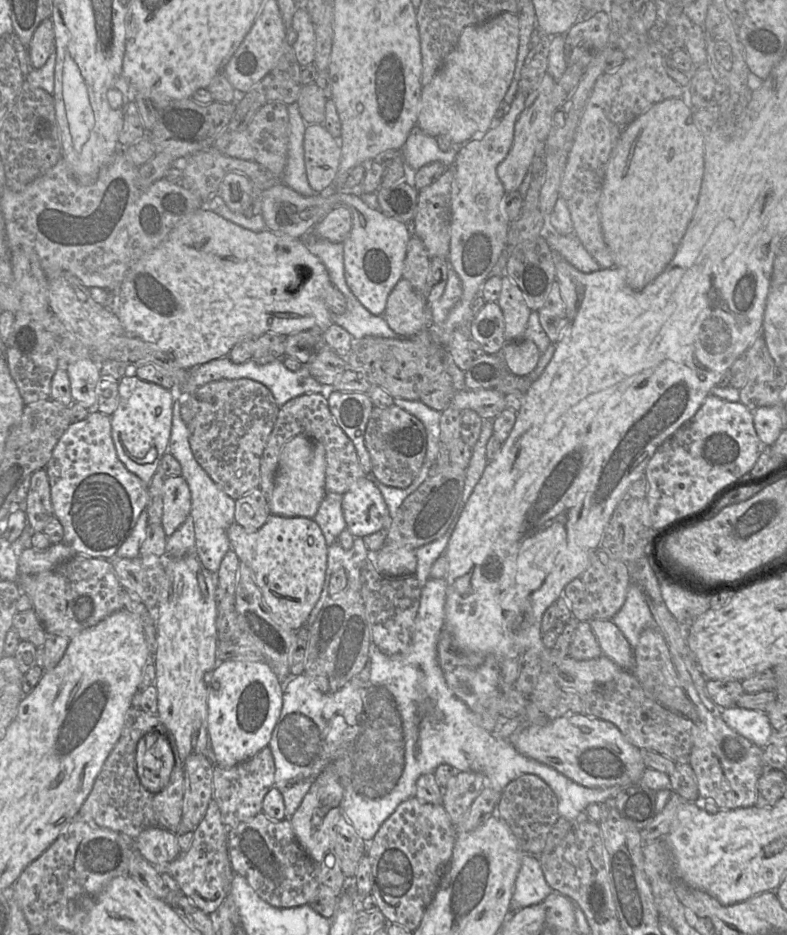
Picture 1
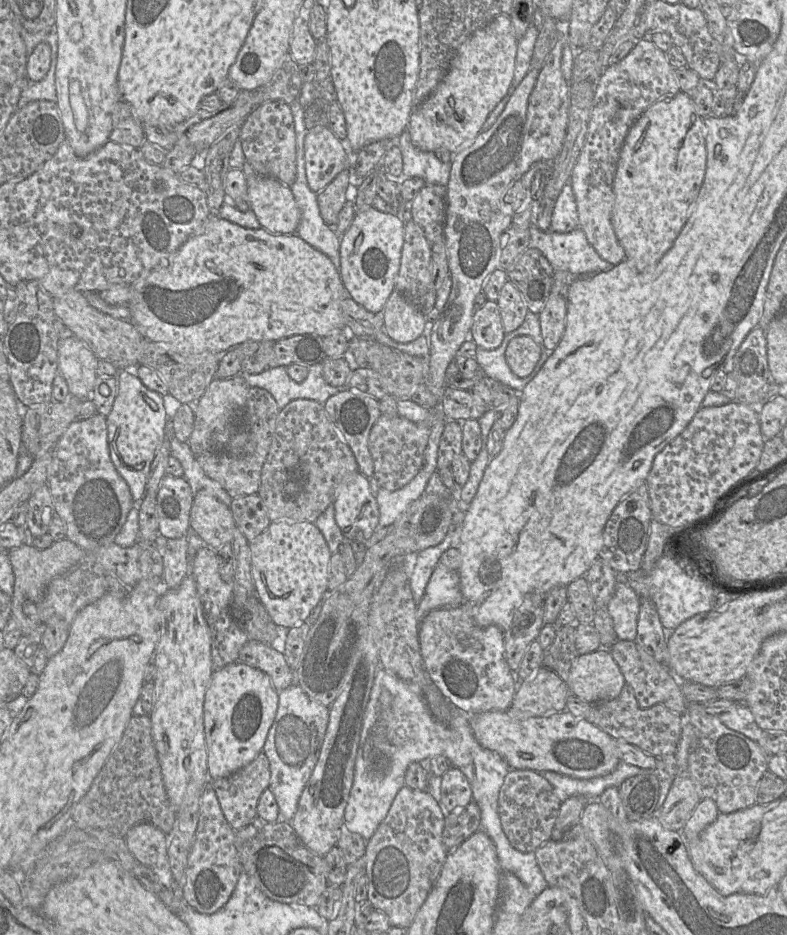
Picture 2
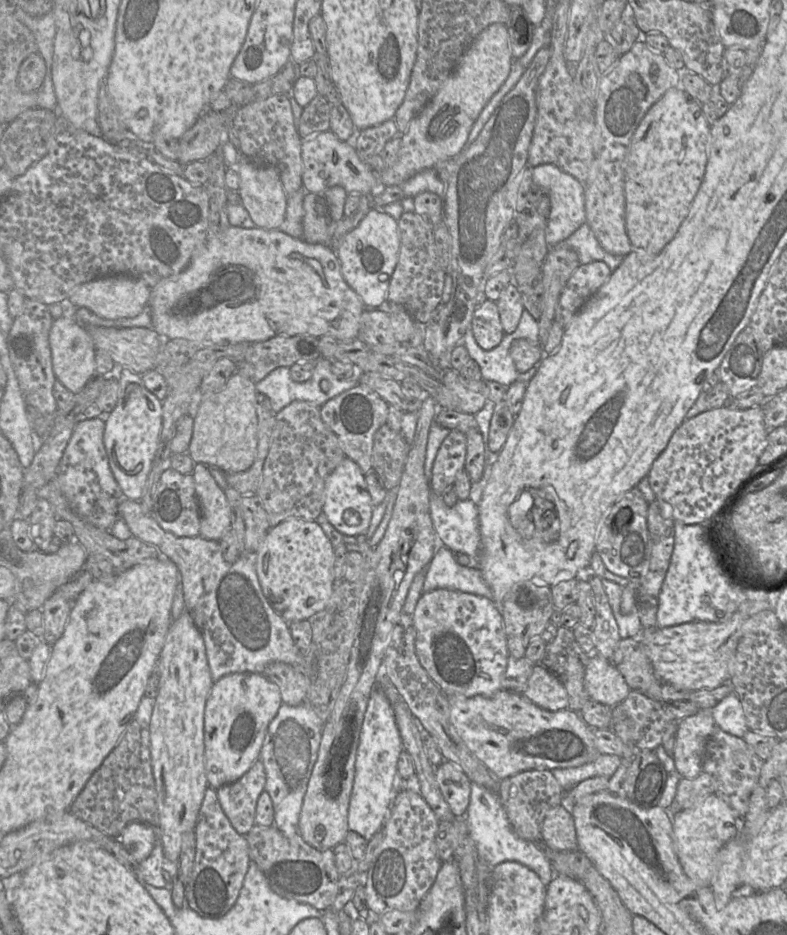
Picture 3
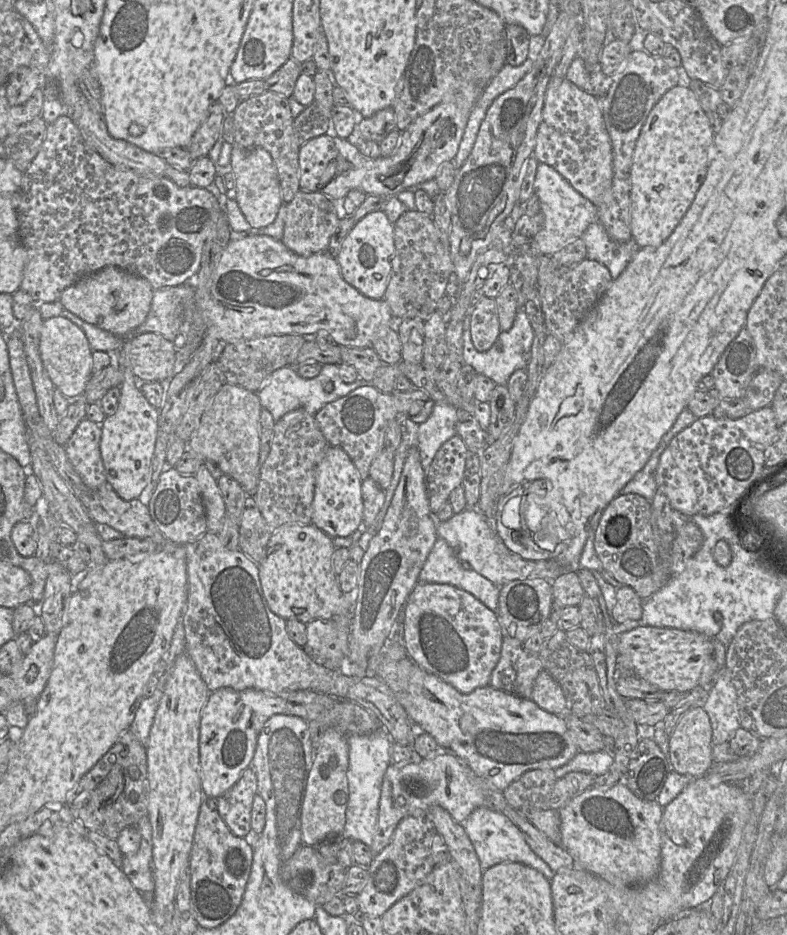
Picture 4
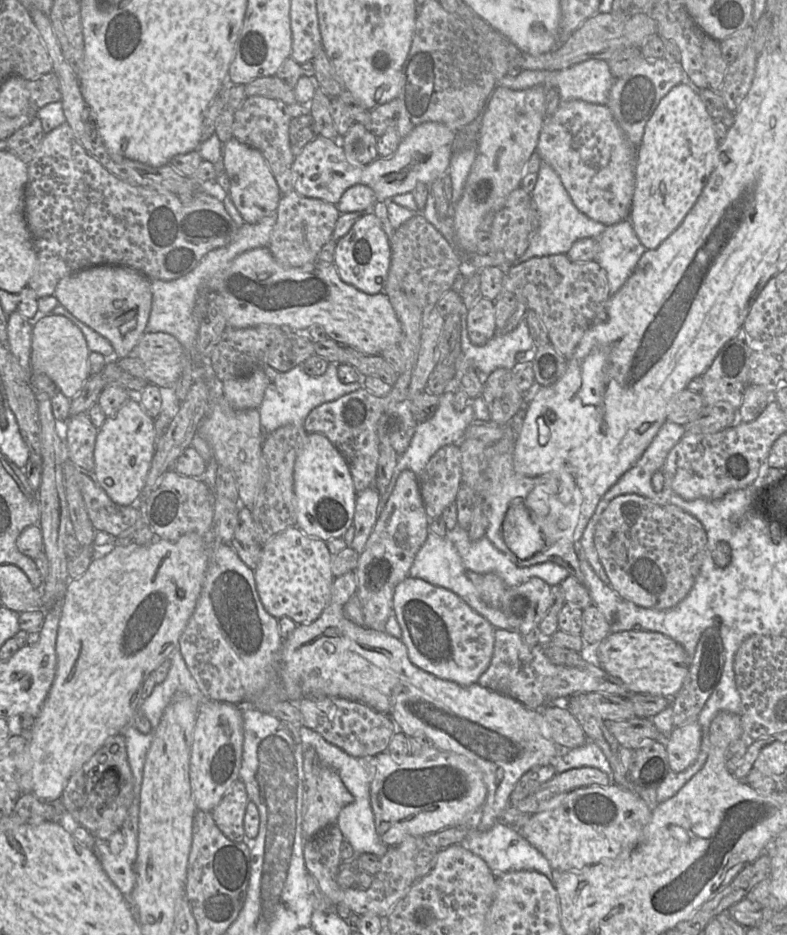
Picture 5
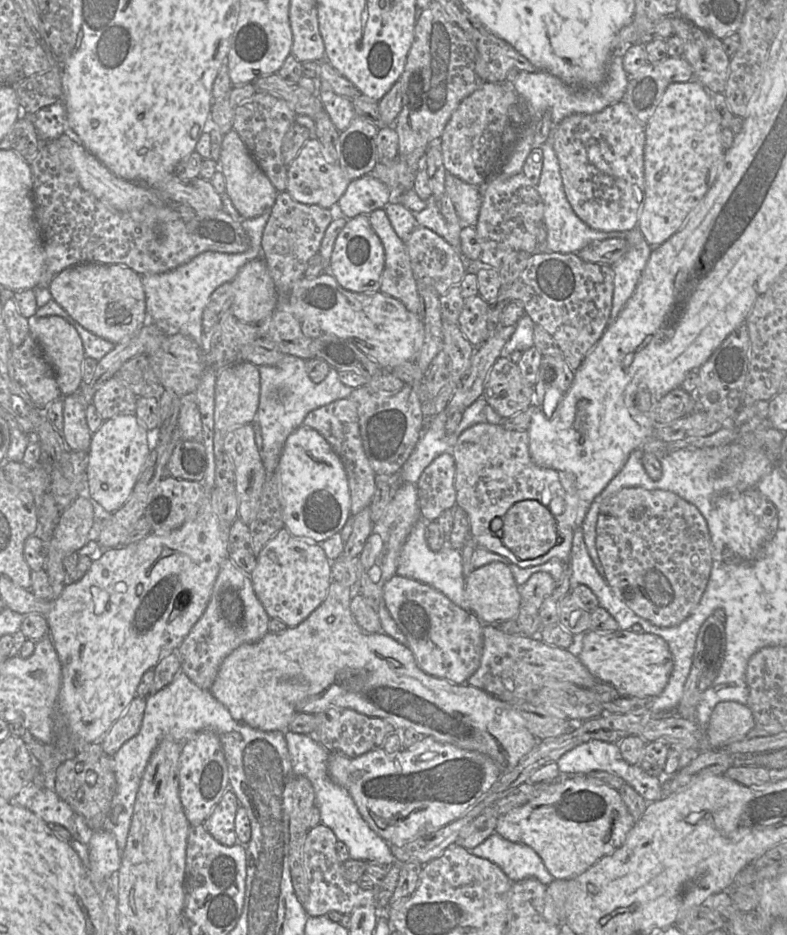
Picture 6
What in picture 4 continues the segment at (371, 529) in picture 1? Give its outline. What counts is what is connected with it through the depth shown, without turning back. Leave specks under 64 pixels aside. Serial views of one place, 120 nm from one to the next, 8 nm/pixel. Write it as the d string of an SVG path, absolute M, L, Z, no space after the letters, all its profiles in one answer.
M330 446L315 470L311 524L331 538L351 537L356 530L362 528L361 484L359 473L348 454L340 447Z

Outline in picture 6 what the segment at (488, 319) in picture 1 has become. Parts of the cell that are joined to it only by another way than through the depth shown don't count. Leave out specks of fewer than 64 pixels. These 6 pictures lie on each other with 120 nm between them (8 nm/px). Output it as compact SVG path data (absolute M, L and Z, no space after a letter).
M479 294L465 300L457 325L474 347L489 336L487 313L488 303Z

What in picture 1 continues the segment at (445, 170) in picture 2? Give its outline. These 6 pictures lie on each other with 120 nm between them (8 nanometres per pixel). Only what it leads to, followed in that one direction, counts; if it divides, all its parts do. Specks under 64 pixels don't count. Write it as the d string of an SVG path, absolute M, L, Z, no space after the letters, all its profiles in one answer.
M415 126L401 152L404 162L413 171L417 171L434 161L441 161L447 167L451 166L455 162L458 150L456 145L456 149L448 152L441 151L436 137L426 134L418 126Z

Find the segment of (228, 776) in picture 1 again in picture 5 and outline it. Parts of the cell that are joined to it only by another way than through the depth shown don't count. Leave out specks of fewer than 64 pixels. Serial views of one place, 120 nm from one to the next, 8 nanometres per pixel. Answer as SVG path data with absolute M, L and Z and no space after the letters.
M238 779L211 811L216 826L231 841L244 841L244 815L248 802L245 784Z

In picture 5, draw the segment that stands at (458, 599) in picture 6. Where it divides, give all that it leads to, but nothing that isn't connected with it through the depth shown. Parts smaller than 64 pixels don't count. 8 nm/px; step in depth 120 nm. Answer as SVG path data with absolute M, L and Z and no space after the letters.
M429 531L427 539L417 552L410 567L409 576L412 578L423 579L432 585L454 592L472 609L486 618L495 629L512 630L508 618L503 611L500 608L492 608L488 606L481 599L477 589L466 575L466 569L456 548L447 537L439 537L438 535Z

